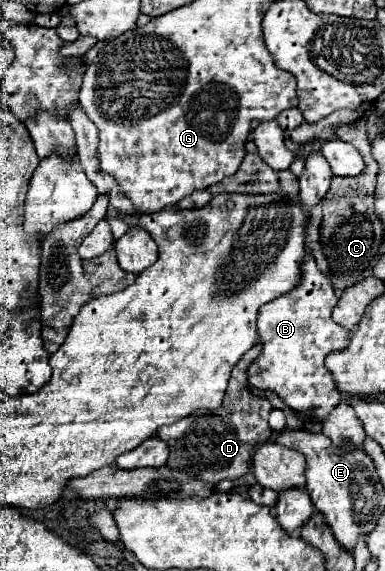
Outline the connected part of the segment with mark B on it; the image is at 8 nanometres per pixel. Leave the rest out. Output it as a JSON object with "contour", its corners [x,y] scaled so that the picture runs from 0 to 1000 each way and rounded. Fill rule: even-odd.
{"contour":[[[797,440],[782,457],[777,496],[751,513],[735,513],[730,520],[688,531],[673,541],[668,601],[678,601],[683,611],[678,611],[673,625],[642,646],[647,674],[662,681],[678,681],[678,685],[694,685],[694,681],[714,685],[725,692],[725,699],[735,699],[740,709],[771,723],[787,723],[787,727],[803,727],[818,734],[849,734],[855,723],[881,709],[886,692],[875,692],[875,685],[865,681],[865,660],[855,660],[855,650],[844,646],[844,625],[865,615],[896,615],[912,597],[912,583],[860,559],[860,545],[875,534],[875,527],[881,524],[870,517],[860,492],[823,471],[818,450]]]}

